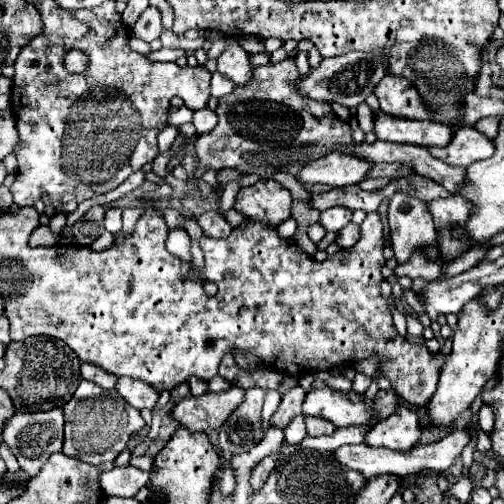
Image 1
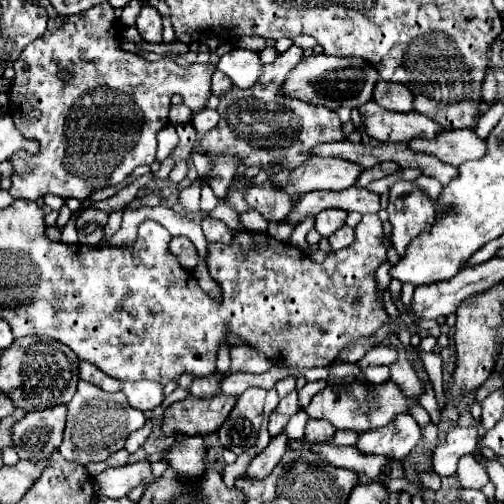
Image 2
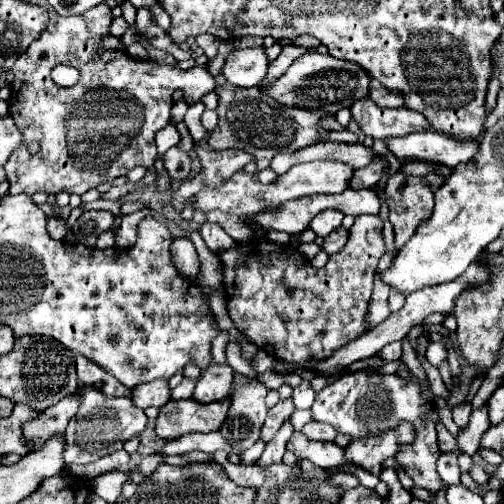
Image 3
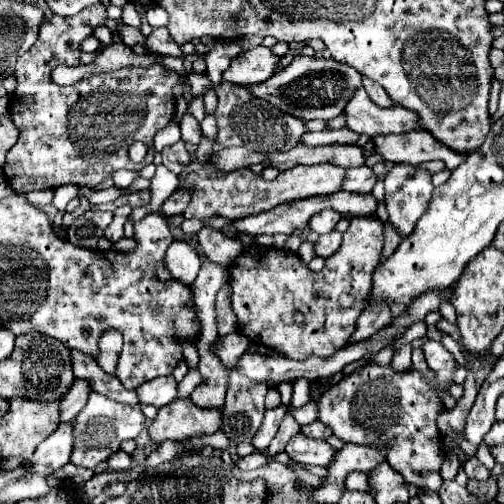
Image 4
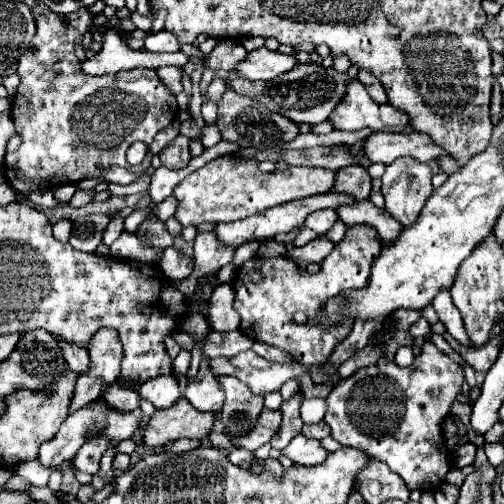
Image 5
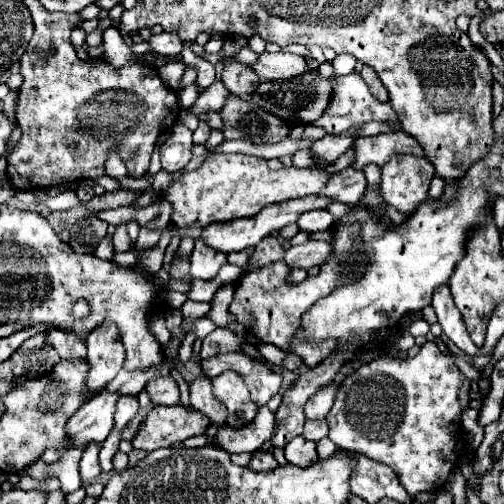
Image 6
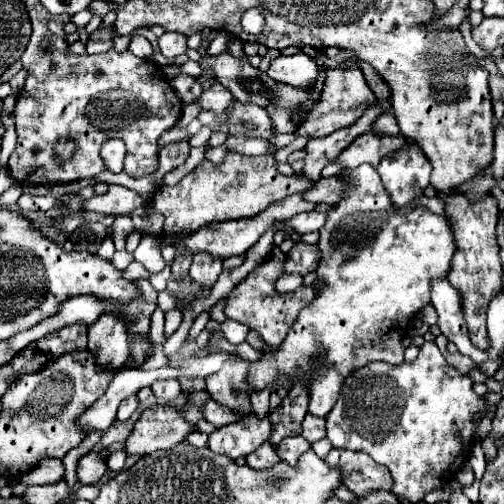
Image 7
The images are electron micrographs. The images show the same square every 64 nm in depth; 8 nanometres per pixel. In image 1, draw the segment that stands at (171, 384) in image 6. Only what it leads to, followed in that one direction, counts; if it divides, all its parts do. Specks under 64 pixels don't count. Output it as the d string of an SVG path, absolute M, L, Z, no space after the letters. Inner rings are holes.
M118 378L116 392L138 410L144 410L144 408L152 410L160 398L160 392L156 392L154 388L148 388L148 384L144 384L142 380L132 380L132 378Z

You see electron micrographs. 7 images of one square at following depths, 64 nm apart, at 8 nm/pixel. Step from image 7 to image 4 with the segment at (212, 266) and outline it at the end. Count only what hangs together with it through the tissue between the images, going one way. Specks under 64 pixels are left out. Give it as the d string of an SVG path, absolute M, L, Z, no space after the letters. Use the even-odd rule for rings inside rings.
M204 226L196 234L196 242L200 246L198 256L202 256L206 260L212 260L214 264L230 266L232 260L242 252L240 242L230 240L220 230L214 230L214 228L208 228L208 226Z

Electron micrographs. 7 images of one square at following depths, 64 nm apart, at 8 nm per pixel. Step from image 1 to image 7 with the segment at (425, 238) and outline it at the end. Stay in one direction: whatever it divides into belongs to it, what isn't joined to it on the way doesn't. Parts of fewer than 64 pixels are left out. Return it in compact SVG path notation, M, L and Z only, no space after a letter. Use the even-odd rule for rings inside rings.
M408 140L408 148L384 156L376 170L394 206L404 208L408 202L414 202L424 194L424 188L430 184L432 166L420 146Z

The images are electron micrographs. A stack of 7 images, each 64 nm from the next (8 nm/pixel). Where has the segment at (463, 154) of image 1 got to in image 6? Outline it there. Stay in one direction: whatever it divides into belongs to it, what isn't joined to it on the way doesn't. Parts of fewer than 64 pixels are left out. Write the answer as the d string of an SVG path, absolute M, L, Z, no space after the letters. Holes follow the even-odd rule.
M390 132L390 134L378 134L378 136L364 136L354 142L354 162L352 168L360 170L366 164L378 164L382 166L388 162L390 154L416 154L424 156L420 144L408 136L406 132Z

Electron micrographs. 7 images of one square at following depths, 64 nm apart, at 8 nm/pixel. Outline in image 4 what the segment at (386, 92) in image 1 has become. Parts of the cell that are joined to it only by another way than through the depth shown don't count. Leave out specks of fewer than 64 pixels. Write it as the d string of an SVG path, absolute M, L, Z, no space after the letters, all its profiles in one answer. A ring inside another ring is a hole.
M364 76L362 86L364 86L364 90L368 92L368 96L370 96L378 106L392 106L392 100L390 100L390 96L384 92L384 88L380 88L380 84L376 84L376 82L370 80L368 76Z

